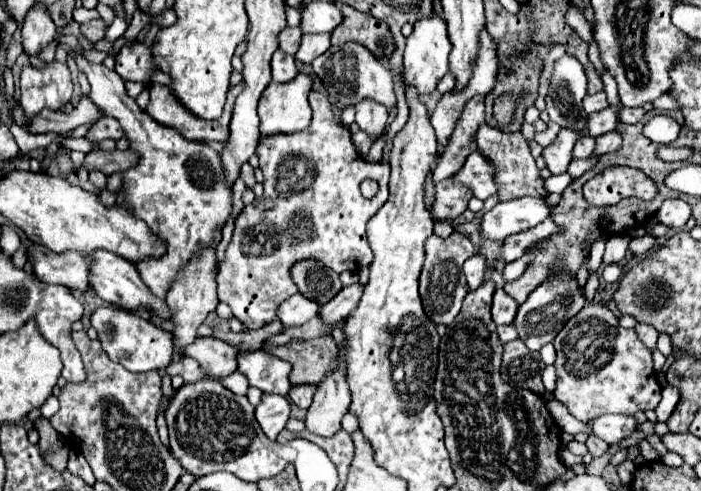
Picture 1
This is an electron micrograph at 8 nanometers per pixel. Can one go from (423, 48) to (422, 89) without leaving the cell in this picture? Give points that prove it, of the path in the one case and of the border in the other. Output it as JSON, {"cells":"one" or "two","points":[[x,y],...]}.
{"cells":"one","points":[[420,63]]}

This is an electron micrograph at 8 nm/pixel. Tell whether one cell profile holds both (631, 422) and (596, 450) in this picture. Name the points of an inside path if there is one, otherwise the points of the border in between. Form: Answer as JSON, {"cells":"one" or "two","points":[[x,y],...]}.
{"cells":"two","points":[[592,434],[603,439],[603,441],[605,441],[605,443],[608,443],[610,446]]}

